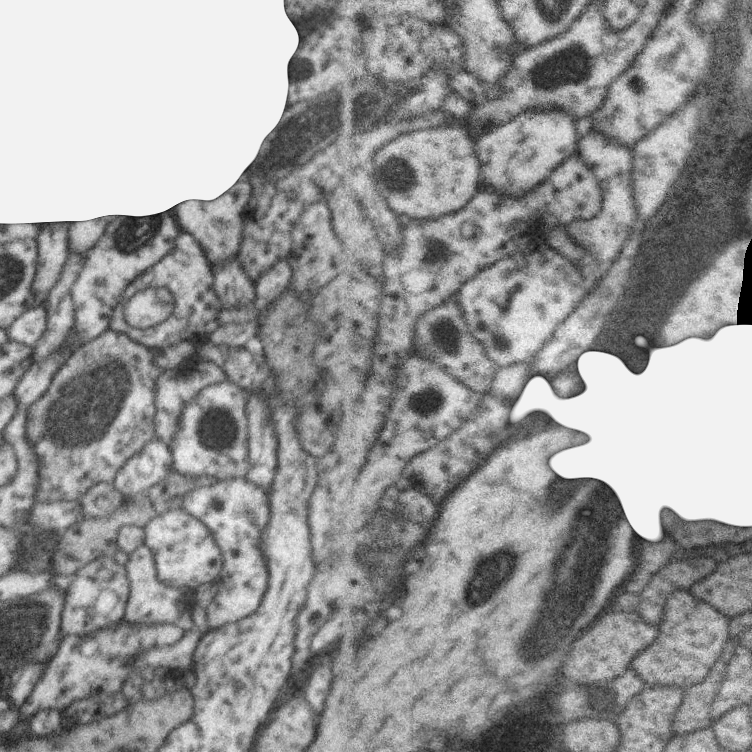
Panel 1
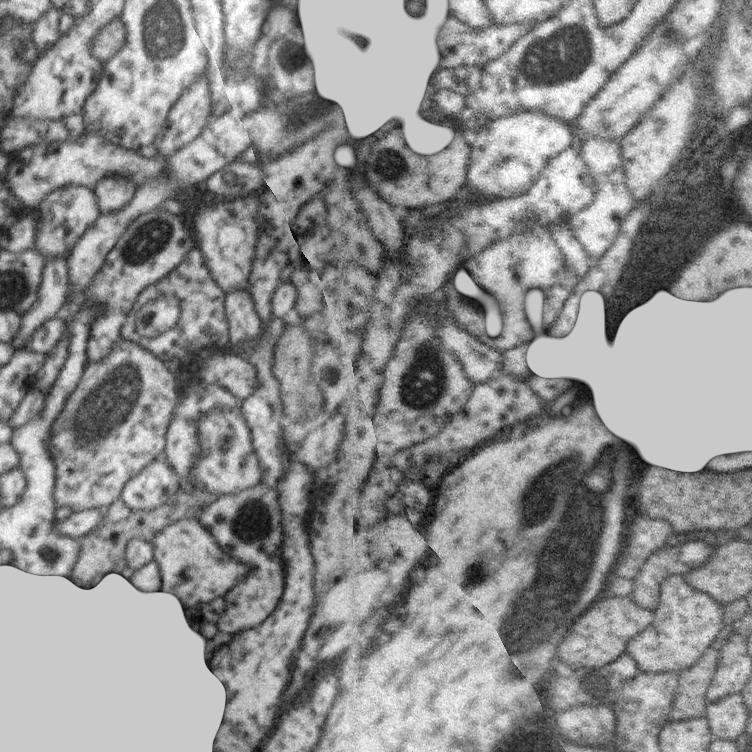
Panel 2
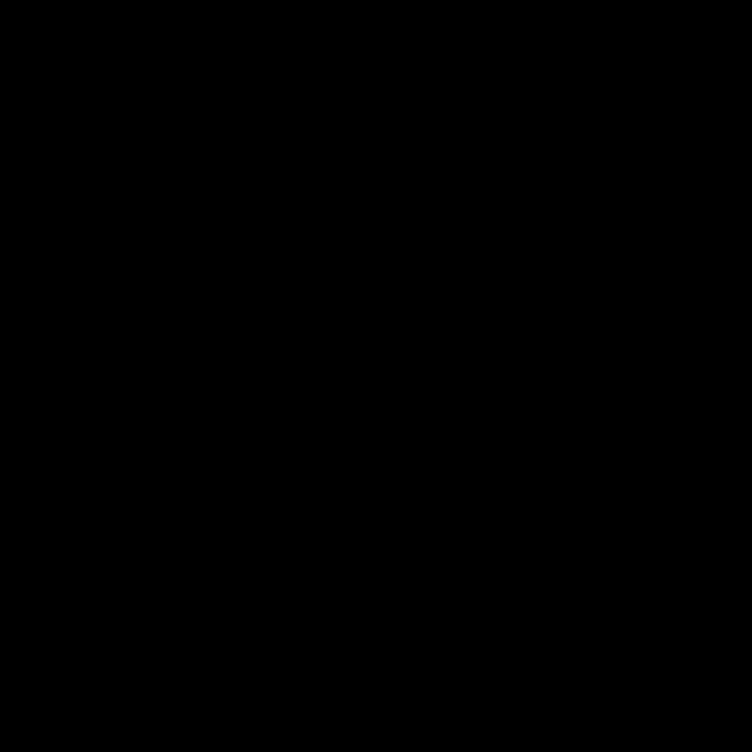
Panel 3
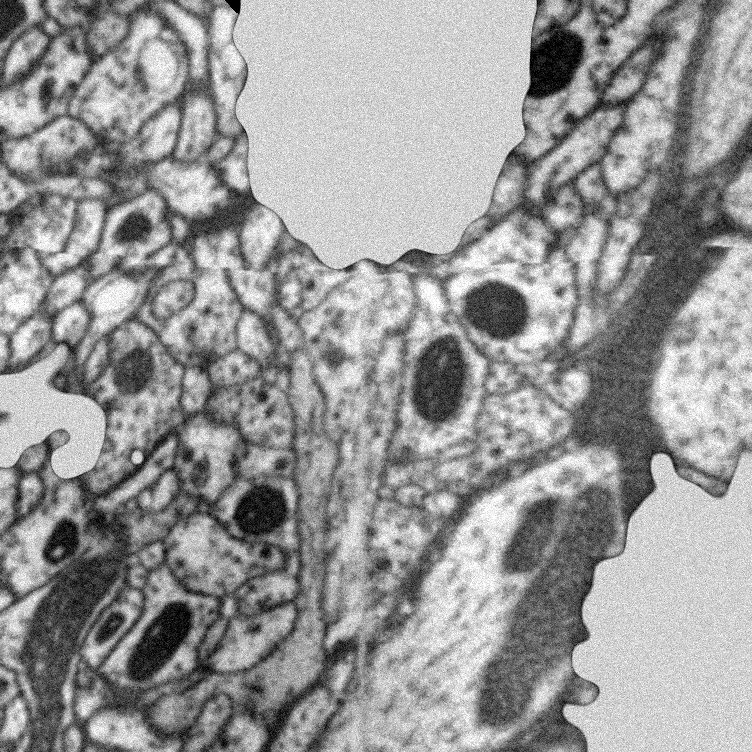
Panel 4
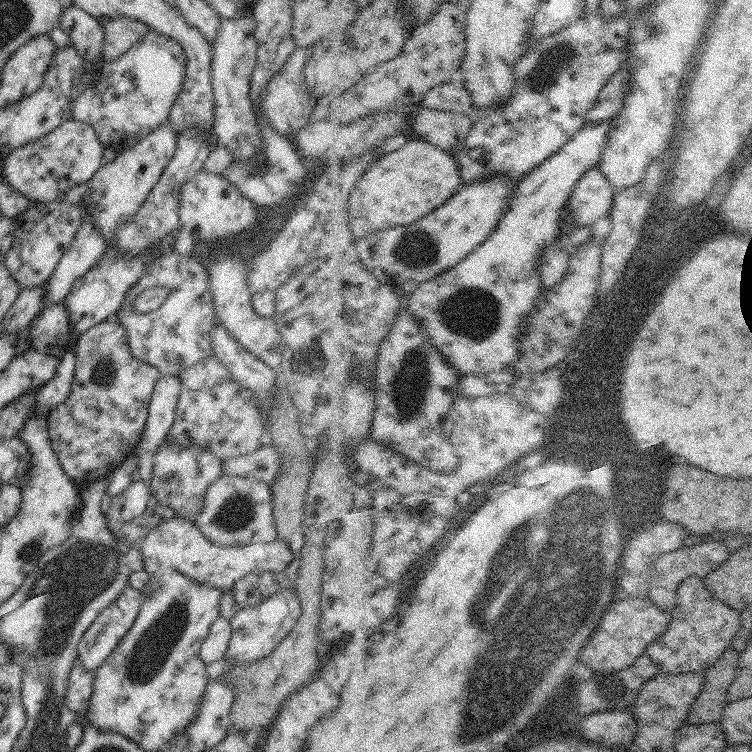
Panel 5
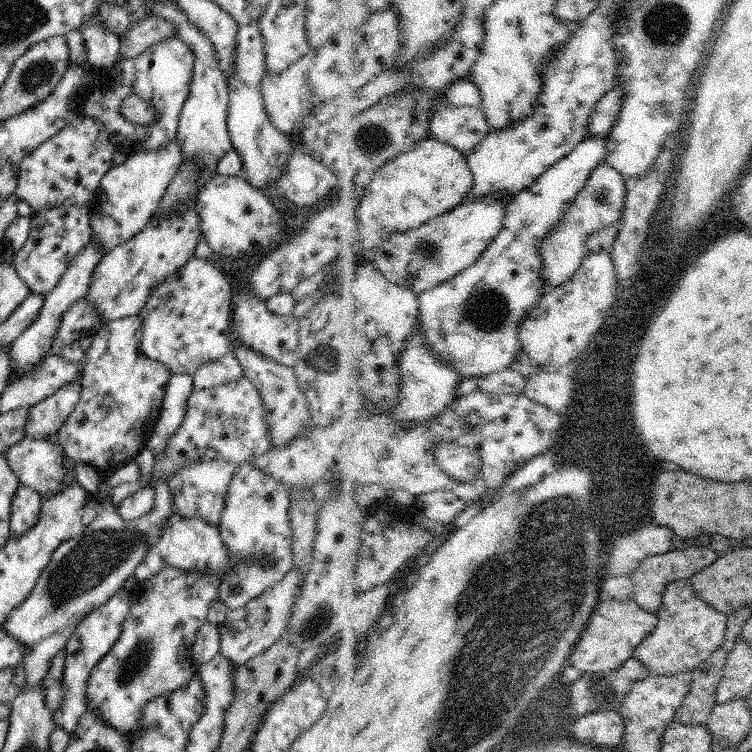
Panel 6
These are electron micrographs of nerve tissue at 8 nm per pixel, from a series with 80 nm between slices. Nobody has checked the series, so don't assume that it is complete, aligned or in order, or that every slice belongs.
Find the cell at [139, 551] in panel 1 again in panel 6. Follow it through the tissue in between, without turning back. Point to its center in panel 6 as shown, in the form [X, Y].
[153, 658]

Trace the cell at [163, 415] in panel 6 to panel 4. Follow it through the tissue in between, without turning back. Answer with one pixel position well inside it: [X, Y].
[196, 385]

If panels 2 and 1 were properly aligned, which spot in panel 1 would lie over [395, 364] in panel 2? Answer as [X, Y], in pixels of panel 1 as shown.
[401, 375]

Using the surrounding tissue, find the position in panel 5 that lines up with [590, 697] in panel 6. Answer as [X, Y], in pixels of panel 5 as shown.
[602, 694]

